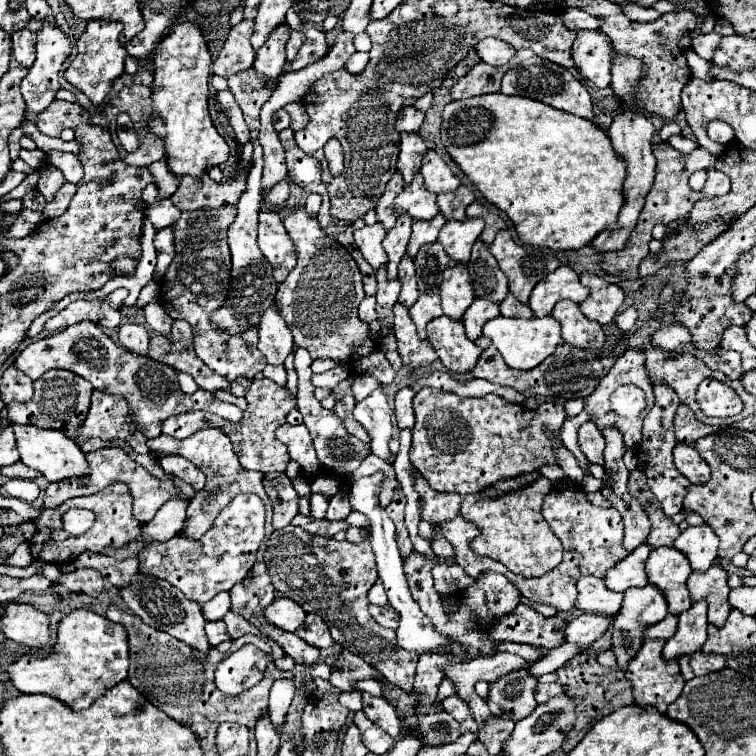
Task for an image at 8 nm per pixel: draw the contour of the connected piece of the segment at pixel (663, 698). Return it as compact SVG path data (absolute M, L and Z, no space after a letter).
M664 639L644 641L642 647L640 647L640 651L628 663L628 669L626 669L626 677L630 679L632 689L634 689L636 705L652 705L660 713L666 713L666 707L680 697L682 687L684 687L684 679L682 679L682 675L678 675L680 673L678 671L678 661L666 661L662 657L664 643L666 643Z

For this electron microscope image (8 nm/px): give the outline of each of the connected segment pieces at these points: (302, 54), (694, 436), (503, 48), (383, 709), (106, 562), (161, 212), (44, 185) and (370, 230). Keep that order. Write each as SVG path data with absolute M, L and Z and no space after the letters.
M300 23L300 27L302 27L302 33L306 39L304 39L304 45L300 47L294 63L292 63L292 69L302 69L304 65L314 63L316 59L324 57L324 53L328 53L328 45L326 45L322 31L318 31L310 23Z
M680 405L676 411L674 429L676 429L676 439L686 445L694 445L694 441L714 433L714 427L702 425L686 405Z
M488 37L488 39L482 39L478 45L476 45L476 51L480 55L480 59L492 67L500 67L500 65L506 65L514 55L516 55L516 49L512 49L512 45L508 45L506 41L500 41L500 39L494 39L494 37Z
M362 693L362 701L364 701L364 713L366 717L382 727L388 735L396 737L400 735L400 717L396 717L396 709L392 709L392 705L388 705L388 701L380 699L380 697L372 697L370 693Z
M84 551L74 559L74 567L76 569L84 569L84 567L98 569L102 577L106 577L114 587L124 589L130 585L130 579L138 573L138 559L116 561L114 557L108 557L102 553Z
M160 199L148 207L148 219L156 229L170 227L180 219L180 209L172 205L172 199Z
M45 164L39 169L39 172L40 193L46 197L46 201L52 201L56 191L64 185L64 175L50 164Z
M380 223L374 225L364 225L362 229L354 231L354 241L356 247L360 249L360 253L366 257L366 261L378 269L380 265L384 265L388 261L386 251L382 247L382 239L386 235L386 229L380 227Z

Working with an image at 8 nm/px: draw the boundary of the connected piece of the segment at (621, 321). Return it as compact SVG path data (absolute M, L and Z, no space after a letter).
M628 307L628 309L624 309L624 311L616 317L616 325L618 325L622 331L630 331L630 329L634 329L638 317L640 317L638 309L636 309L636 307Z

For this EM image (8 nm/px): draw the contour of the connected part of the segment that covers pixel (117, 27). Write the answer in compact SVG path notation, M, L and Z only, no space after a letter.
M90 21L86 31L80 35L76 47L78 55L72 59L72 63L66 69L66 79L72 83L76 89L86 93L94 105L100 105L104 97L110 93L114 79L124 71L124 59L126 59L126 49L120 43L120 33L122 25L116 21Z

